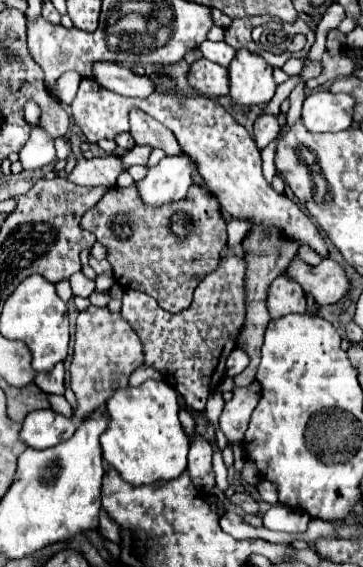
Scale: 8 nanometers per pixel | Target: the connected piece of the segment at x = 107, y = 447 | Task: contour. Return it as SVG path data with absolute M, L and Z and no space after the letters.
M147 380L137 388L119 388L107 400L111 414L109 428L101 434L103 458L133 486L153 486L159 480L173 480L187 470L189 438L181 426L177 412L177 394L165 382Z

